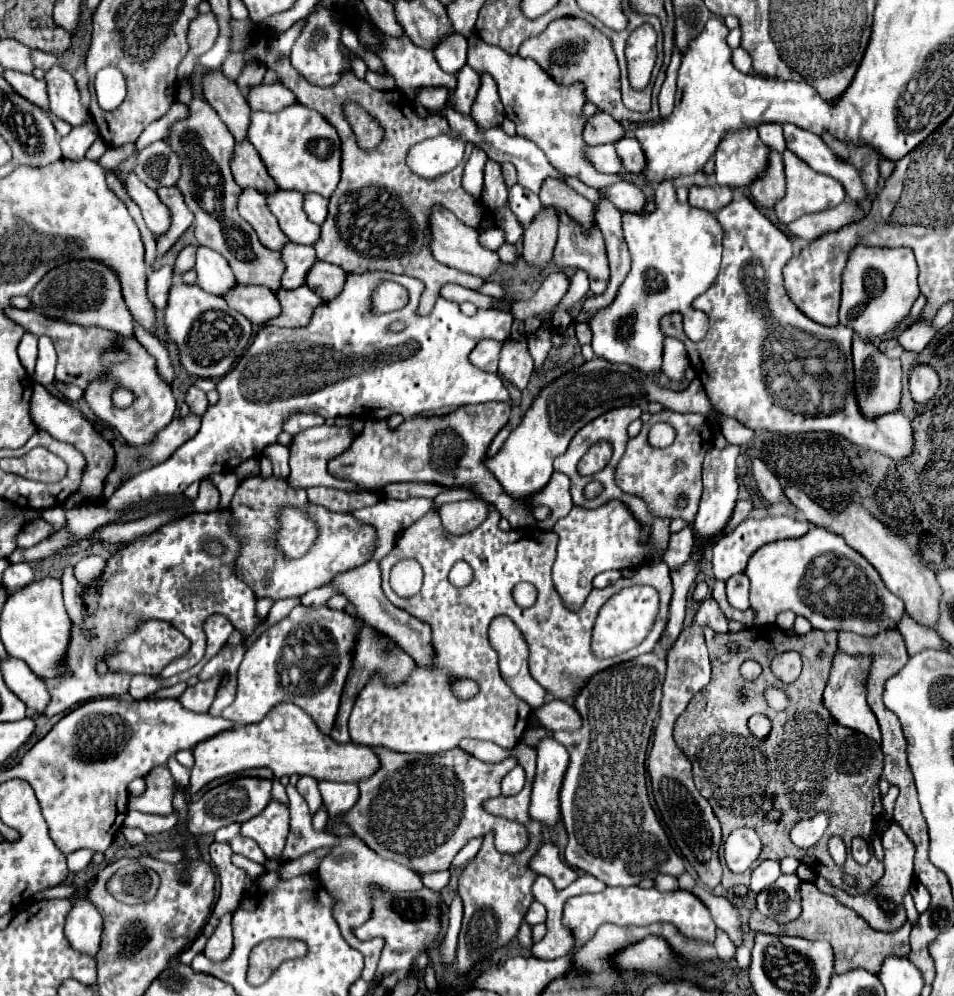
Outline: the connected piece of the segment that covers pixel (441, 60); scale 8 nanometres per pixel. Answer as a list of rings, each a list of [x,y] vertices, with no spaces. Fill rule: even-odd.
[[[460,34],[446,36],[432,52],[444,72],[456,74],[466,64],[466,38]]]

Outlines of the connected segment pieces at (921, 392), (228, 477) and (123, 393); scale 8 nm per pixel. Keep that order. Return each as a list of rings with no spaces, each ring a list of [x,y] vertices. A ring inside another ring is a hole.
[[[918,364],[910,376],[910,392],[916,402],[928,402],[938,390],[938,374],[928,364]]]
[[[228,472],[228,474],[212,474],[208,476],[208,480],[220,490],[220,494],[224,496],[222,502],[220,502],[220,508],[228,508],[230,506],[230,500],[232,500],[232,494],[238,486],[238,478],[234,472]]]
[[[116,388],[116,392],[112,394],[112,402],[116,408],[128,408],[134,400],[134,394],[130,390],[124,390],[124,388]]]

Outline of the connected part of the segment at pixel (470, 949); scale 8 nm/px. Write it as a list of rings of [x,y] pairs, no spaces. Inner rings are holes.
[[[472,738],[460,740],[458,746],[466,752],[470,752],[472,756],[484,760],[484,762],[496,762],[496,760],[502,760],[506,756],[516,757],[518,764],[522,766],[526,774],[526,782],[522,792],[518,792],[516,796],[490,798],[490,800],[486,800],[484,808],[494,816],[516,820],[516,822],[524,824],[526,830],[528,830],[528,840],[530,840],[528,846],[524,848],[524,852],[518,852],[518,854],[512,856],[512,854],[496,852],[493,834],[488,833],[483,838],[480,852],[476,854],[476,858],[470,860],[468,866],[460,874],[458,894],[464,902],[464,922],[462,922],[462,930],[460,930],[460,936],[458,936],[456,970],[458,970],[458,978],[464,978],[476,964],[480,964],[484,958],[494,954],[498,948],[510,944],[512,938],[518,934],[518,928],[520,928],[530,904],[534,902],[530,888],[536,880],[536,874],[528,870],[528,860],[538,850],[542,826],[528,818],[530,792],[532,792],[532,782],[534,782],[536,774],[537,751],[535,748],[521,742],[513,749],[504,749],[492,744],[492,742],[482,742],[482,740],[472,740]]]

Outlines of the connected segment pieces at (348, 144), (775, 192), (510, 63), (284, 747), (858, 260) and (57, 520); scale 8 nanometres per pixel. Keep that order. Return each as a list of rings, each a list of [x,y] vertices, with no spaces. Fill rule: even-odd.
[[[254,40],[252,48],[254,48],[256,62],[264,64],[268,70],[274,70],[278,74],[280,84],[292,90],[296,100],[302,106],[320,112],[336,128],[340,142],[342,142],[340,184],[330,198],[328,218],[322,224],[320,240],[314,244],[318,260],[336,264],[344,268],[344,272],[388,270],[394,274],[408,274],[408,276],[422,280],[426,286],[432,286],[432,288],[426,288],[421,296],[420,304],[418,304],[420,316],[426,316],[432,310],[434,298],[436,294],[440,294],[440,288],[446,282],[454,282],[452,274],[462,274],[460,278],[462,286],[480,288],[484,284],[482,278],[452,270],[436,262],[428,250],[428,242],[430,242],[428,212],[434,204],[446,206],[460,222],[472,228],[476,228],[482,222],[482,216],[484,216],[482,204],[474,200],[470,194],[466,194],[462,188],[464,164],[432,180],[426,180],[414,174],[406,166],[406,154],[410,146],[418,144],[420,140],[448,132],[448,120],[444,120],[444,116],[438,116],[438,114],[428,116],[428,118],[416,116],[414,104],[410,104],[404,92],[388,90],[388,100],[386,100],[386,92],[368,86],[352,70],[344,72],[340,82],[328,88],[308,84],[292,68],[290,56],[280,56],[278,52],[270,50],[268,40]],[[344,102],[356,102],[362,108],[366,108],[372,116],[376,116],[376,120],[384,126],[384,132],[386,132],[382,146],[378,146],[372,152],[364,152],[356,146],[356,140],[354,140],[352,130],[348,128],[348,122],[342,120]]]
[[[770,150],[768,168],[764,176],[758,176],[750,184],[750,194],[758,204],[768,208],[772,208],[774,202],[784,196],[784,168],[782,168],[782,156],[778,152]]]
[[[472,34],[468,38],[468,64],[479,74],[490,74],[498,84],[498,94],[504,104],[506,118],[516,124],[516,134],[532,140],[542,152],[548,156],[548,162],[562,174],[574,176],[586,186],[602,188],[606,184],[620,182],[620,176],[600,174],[596,168],[584,158],[586,142],[582,140],[584,118],[580,116],[582,106],[586,102],[584,90],[578,86],[560,86],[556,84],[534,60],[524,60],[520,56],[510,56],[502,48],[486,44],[480,36]]]
[[[278,704],[256,724],[236,726],[212,740],[204,740],[194,750],[194,768],[190,772],[190,792],[196,794],[214,778],[236,774],[252,768],[270,768],[276,778],[280,776],[312,776],[316,780],[332,782],[358,782],[378,768],[378,758],[368,746],[336,744],[330,736],[322,734],[314,720],[296,704]]]
[[[854,248],[852,256],[842,274],[842,304],[840,304],[840,324],[852,328],[858,336],[868,342],[890,334],[910,312],[912,304],[920,296],[918,290],[918,266],[910,248]]]
[[[60,506],[48,508],[42,512],[42,518],[46,518],[52,524],[52,532],[56,532],[64,526],[64,508],[60,508]]]

